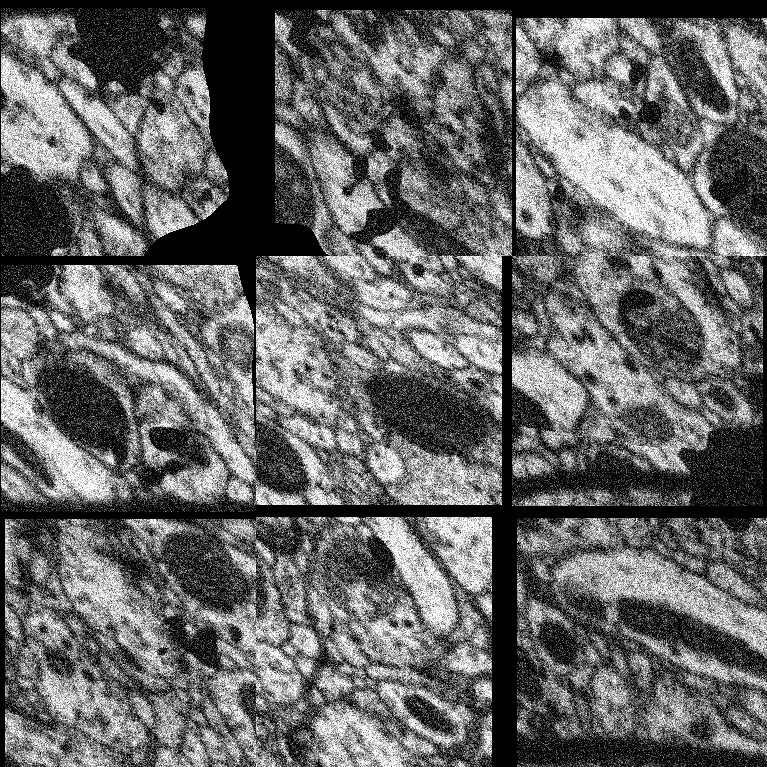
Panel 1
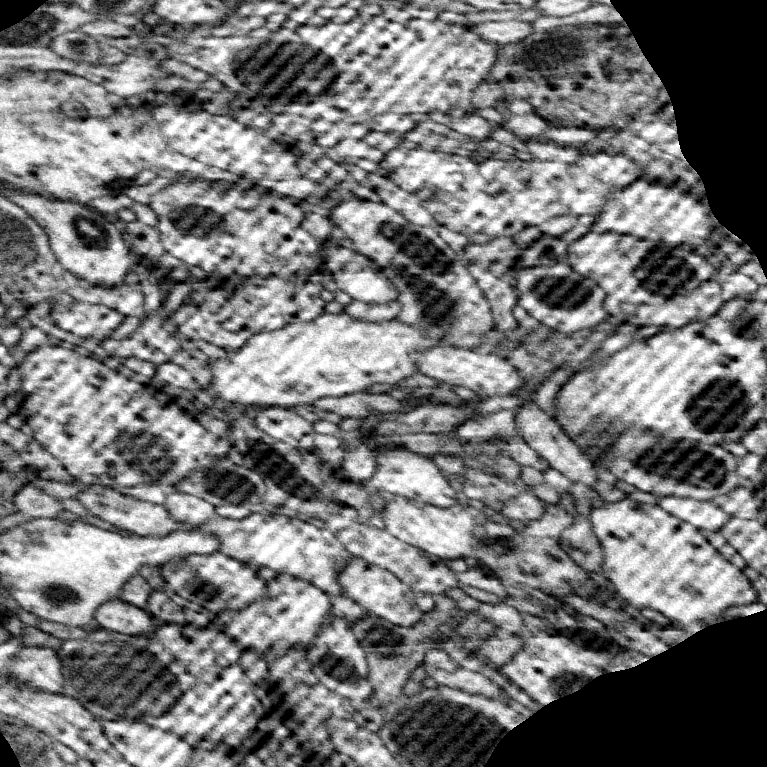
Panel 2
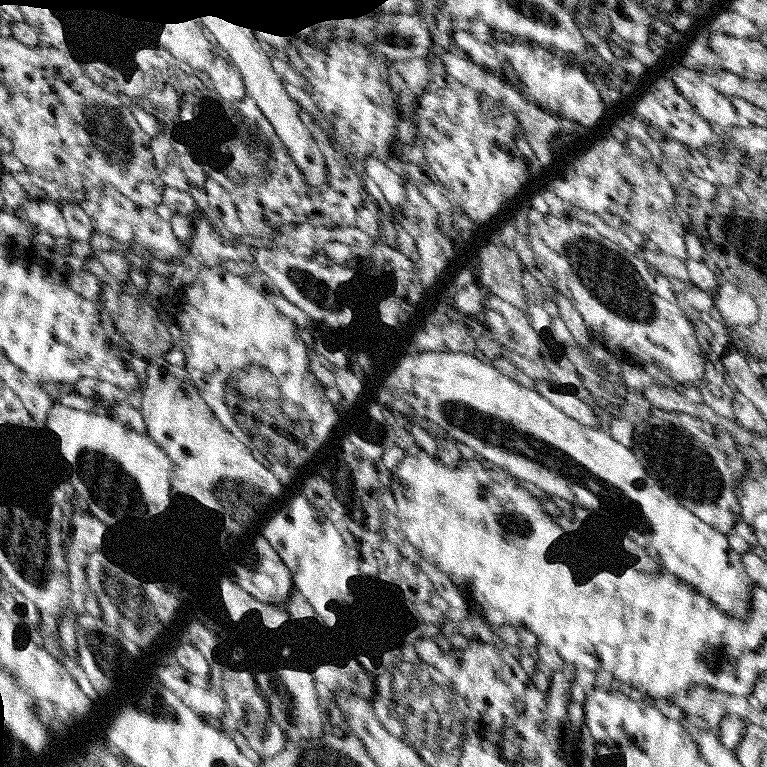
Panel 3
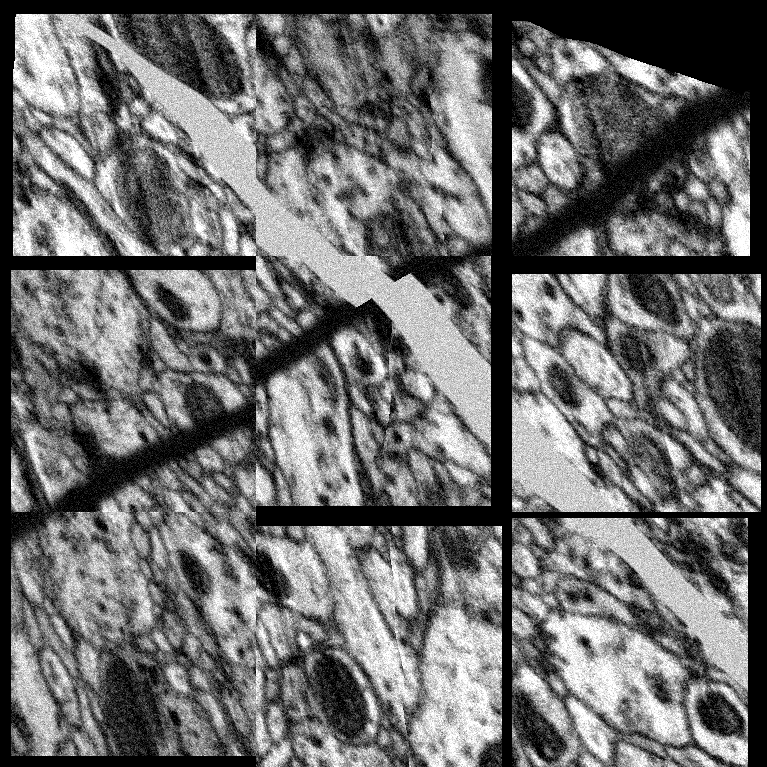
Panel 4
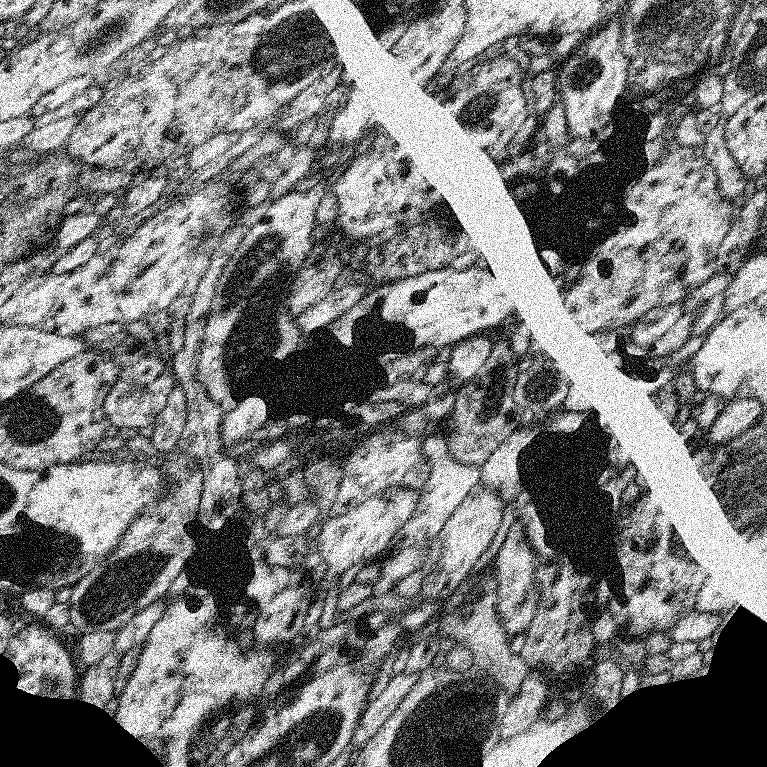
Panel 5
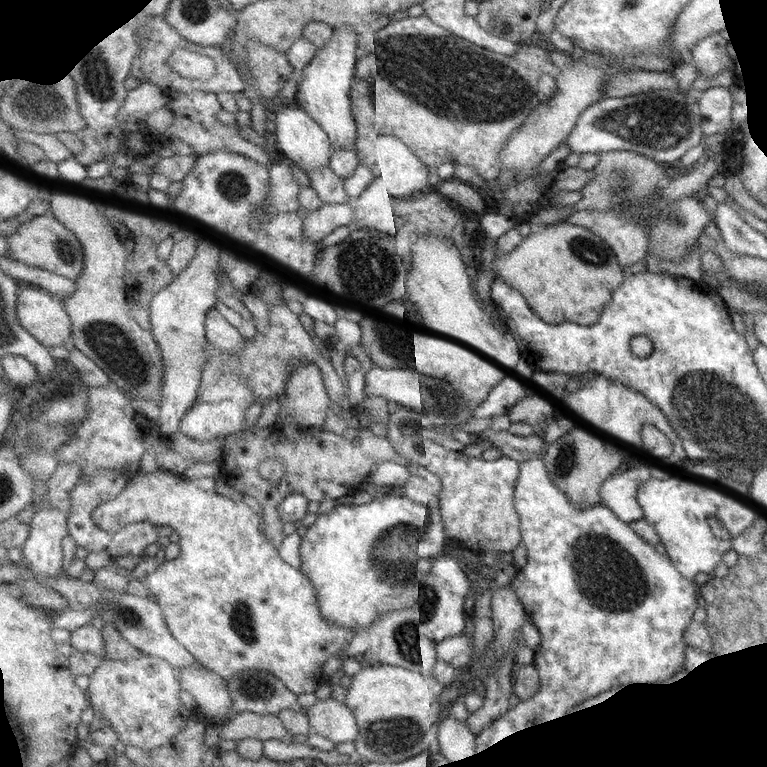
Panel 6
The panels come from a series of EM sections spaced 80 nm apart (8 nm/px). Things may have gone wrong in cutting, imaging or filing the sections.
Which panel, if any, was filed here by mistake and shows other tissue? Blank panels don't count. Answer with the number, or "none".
6

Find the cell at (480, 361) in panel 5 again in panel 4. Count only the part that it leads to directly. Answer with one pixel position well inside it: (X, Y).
(360, 361)

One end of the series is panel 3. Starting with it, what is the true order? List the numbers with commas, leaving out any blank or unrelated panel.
3, 1, 4, 2, 5

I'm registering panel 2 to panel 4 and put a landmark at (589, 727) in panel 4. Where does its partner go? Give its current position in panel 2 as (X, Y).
(706, 512)

